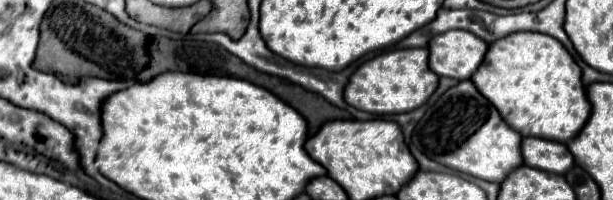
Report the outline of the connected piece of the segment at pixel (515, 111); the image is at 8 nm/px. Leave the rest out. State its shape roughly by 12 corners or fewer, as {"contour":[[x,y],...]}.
{"contour":[[551,35],[489,45],[473,85],[523,137],[589,119],[581,69]]}

